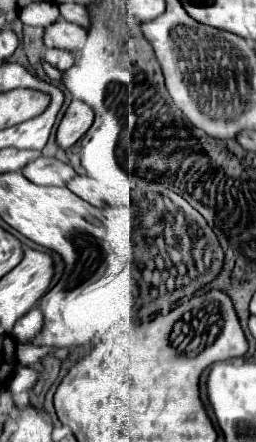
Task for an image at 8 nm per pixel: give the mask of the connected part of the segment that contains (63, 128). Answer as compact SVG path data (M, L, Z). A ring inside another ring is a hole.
M74 99L58 127L58 133L56 133L56 141L62 149L68 149L72 147L94 123L94 111L90 105L86 105L84 101L78 101Z

